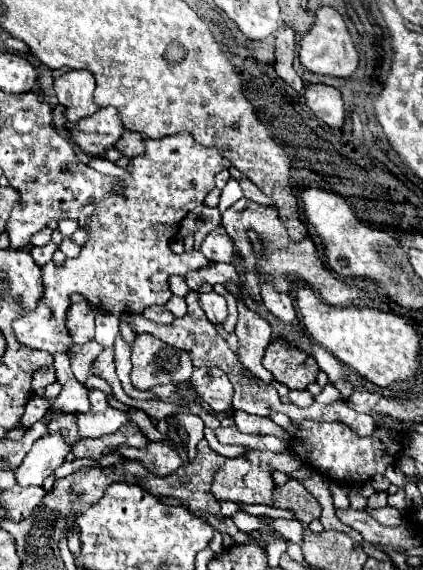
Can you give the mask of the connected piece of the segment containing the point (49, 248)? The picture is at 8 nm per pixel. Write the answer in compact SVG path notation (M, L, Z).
M50 242L50 244L42 246L42 248L30 248L30 256L32 256L32 260L34 260L38 266L44 266L46 262L52 260L54 250L56 250L56 244Z

